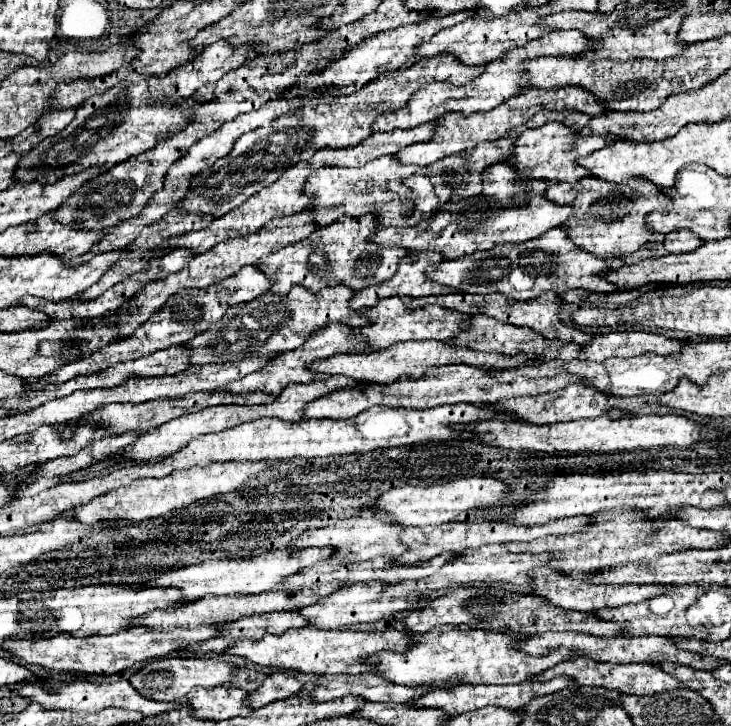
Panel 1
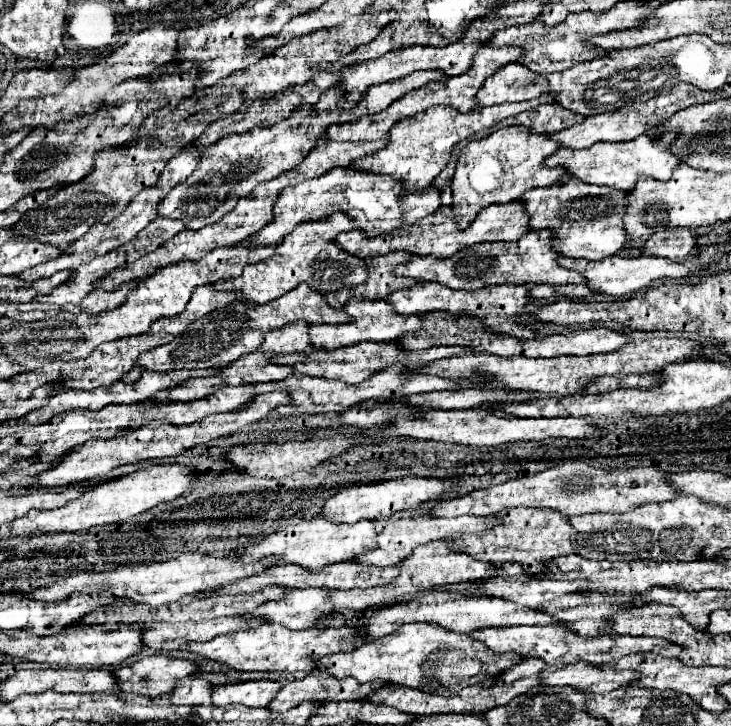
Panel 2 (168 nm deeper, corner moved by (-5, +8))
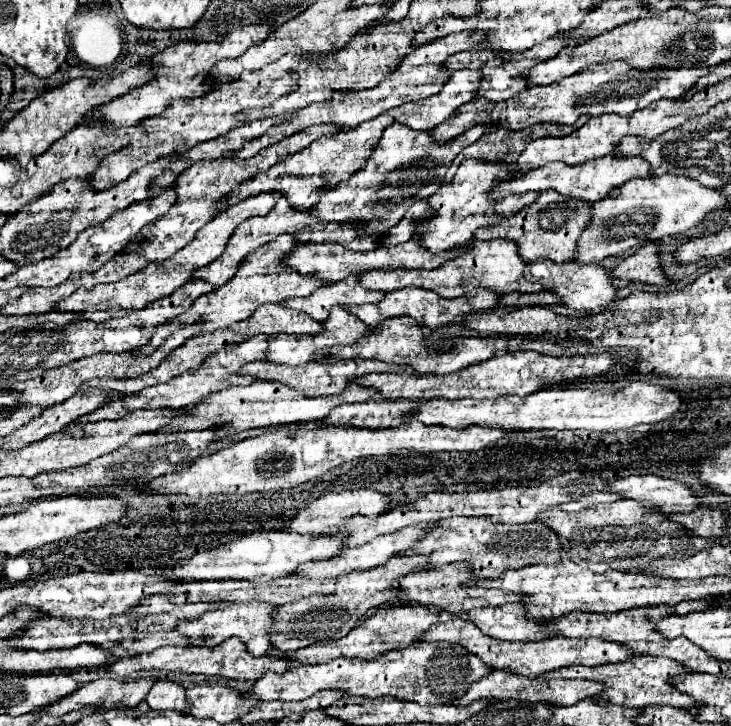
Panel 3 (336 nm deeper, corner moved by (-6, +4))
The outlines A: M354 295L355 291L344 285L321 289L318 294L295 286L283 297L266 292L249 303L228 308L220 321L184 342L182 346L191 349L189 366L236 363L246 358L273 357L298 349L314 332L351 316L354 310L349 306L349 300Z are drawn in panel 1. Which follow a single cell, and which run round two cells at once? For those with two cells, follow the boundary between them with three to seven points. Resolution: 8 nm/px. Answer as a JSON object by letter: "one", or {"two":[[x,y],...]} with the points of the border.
{"A":"one"}

